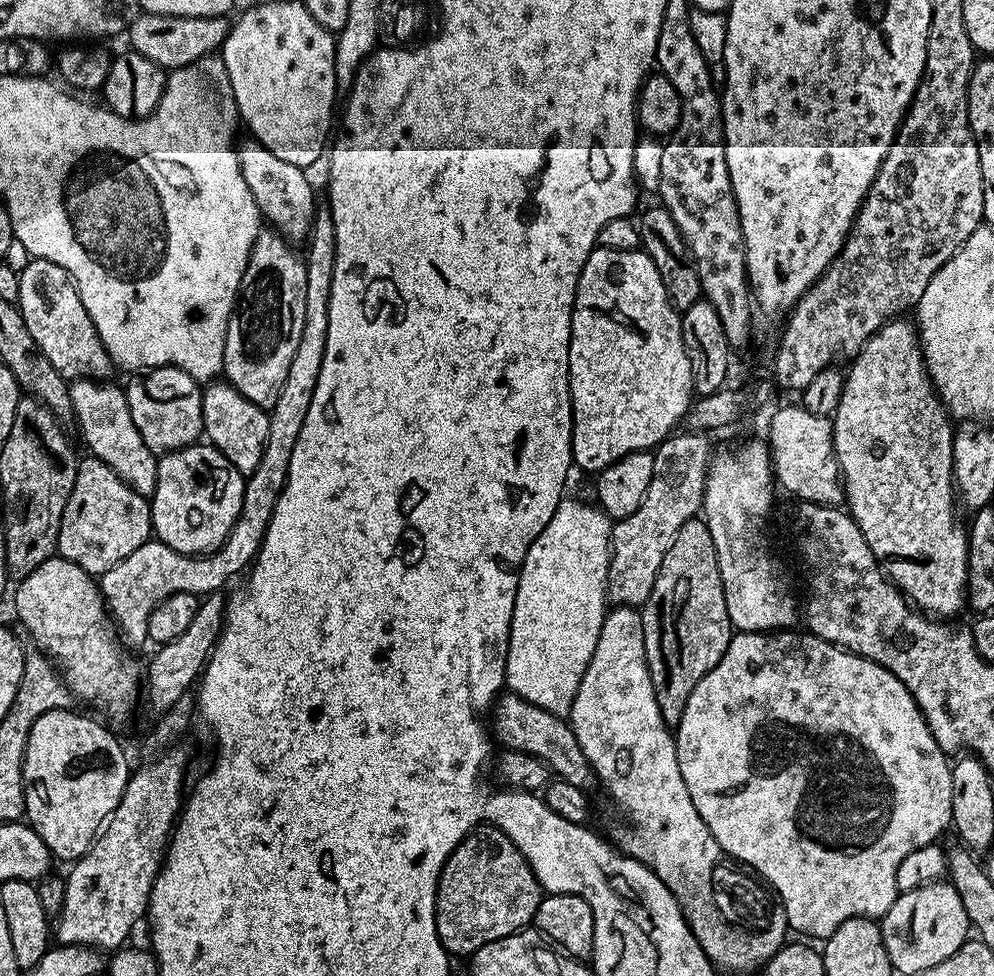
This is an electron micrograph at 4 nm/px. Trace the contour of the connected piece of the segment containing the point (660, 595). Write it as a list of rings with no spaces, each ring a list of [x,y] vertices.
[[[703,519],[688,520],[662,558],[662,570],[654,578],[654,590],[639,609],[644,631],[644,657],[650,670],[650,682],[658,698],[665,725],[680,723],[686,698],[702,678],[726,654],[734,629],[726,610],[726,594],[718,566],[714,538]]]

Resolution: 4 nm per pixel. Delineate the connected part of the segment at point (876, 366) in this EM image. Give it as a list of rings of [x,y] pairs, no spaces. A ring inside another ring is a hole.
[[[897,318],[890,321],[882,330],[875,332],[871,338],[862,346],[862,350],[851,361],[844,378],[844,389],[842,398],[838,402],[836,411],[831,417],[832,441],[836,451],[836,461],[840,463],[840,475],[844,486],[844,500],[847,511],[854,518],[858,530],[866,538],[866,546],[874,554],[874,558],[880,563],[880,568],[885,576],[908,597],[909,601],[919,611],[933,618],[952,618],[963,608],[966,608],[966,589],[968,587],[968,533],[965,525],[960,525],[956,517],[958,509],[958,489],[952,479],[952,433],[954,431],[953,421],[948,415],[940,395],[936,393],[936,387],[928,377],[928,367],[924,365],[924,352],[920,348],[918,329],[911,319]]]

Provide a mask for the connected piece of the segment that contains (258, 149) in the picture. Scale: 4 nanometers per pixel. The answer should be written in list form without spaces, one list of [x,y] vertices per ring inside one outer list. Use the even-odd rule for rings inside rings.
[[[248,138],[244,145],[239,145],[236,153],[240,163],[242,178],[246,178],[246,186],[250,186],[250,194],[254,194],[254,202],[258,206],[261,217],[268,220],[273,229],[289,242],[307,241],[312,230],[312,219],[316,216],[318,201],[312,193],[312,184],[308,181],[309,173],[290,162],[282,162],[269,148]]]

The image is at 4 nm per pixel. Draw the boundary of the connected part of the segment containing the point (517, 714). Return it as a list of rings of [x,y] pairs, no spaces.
[[[504,694],[494,705],[494,719],[490,728],[495,739],[504,743],[505,749],[525,752],[527,756],[537,756],[559,779],[570,782],[570,786],[585,790],[597,787],[598,781],[592,773],[592,767],[588,764],[586,754],[582,754],[582,746],[578,746],[578,738],[572,733],[572,725],[565,717],[550,714],[526,702],[521,696]]]

